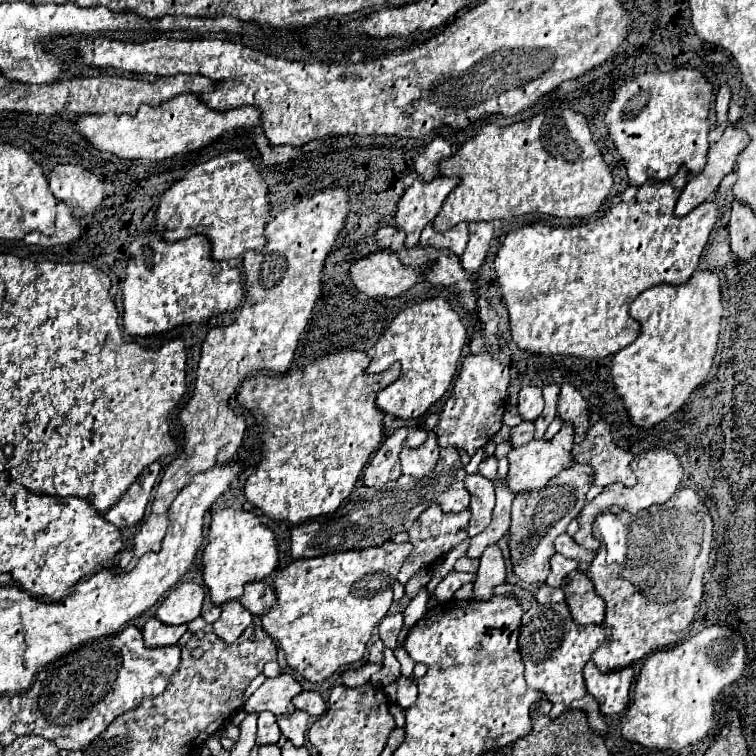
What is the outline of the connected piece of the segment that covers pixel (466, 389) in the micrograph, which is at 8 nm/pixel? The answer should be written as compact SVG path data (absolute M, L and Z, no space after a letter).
M476 353L462 361L460 375L454 383L450 397L444 403L440 421L436 427L440 447L464 449L470 457L498 433L502 427L502 415L506 409L506 389L510 383L508 367L496 361L490 353Z

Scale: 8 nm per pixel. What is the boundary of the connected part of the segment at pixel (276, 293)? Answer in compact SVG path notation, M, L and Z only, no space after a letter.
M342 187L300 199L298 203L280 211L266 225L264 235L268 243L260 253L244 253L242 269L246 295L242 307L238 309L238 319L230 327L212 329L202 341L202 357L196 369L194 393L178 415L186 441L184 453L166 467L160 479L150 505L150 515L144 519L140 531L134 537L136 557L160 549L168 527L168 507L190 483L190 479L196 473L204 473L216 465L226 465L236 457L238 447L242 445L246 423L244 417L234 417L230 397L236 395L242 381L250 375L260 371L288 371L300 333L308 325L320 295L324 259L344 225L348 209L348 195Z

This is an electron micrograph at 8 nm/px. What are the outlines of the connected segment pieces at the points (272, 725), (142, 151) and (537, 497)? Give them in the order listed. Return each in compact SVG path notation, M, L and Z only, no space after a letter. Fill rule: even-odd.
M264 711L258 717L258 735L256 735L256 745L274 745L280 739L280 727L276 723L276 715Z
M186 93L186 95L176 95L174 99L158 105L158 107L140 105L140 109L134 117L132 115L112 115L112 113L108 113L108 115L82 115L76 119L76 131L94 149L108 151L120 159L156 159L158 161L158 159L166 159L166 157L172 157L178 153L196 151L226 131L234 131L240 127L256 127L258 123L260 123L260 111L256 107L236 107L230 111L214 111L214 109L206 107L196 95Z
M574 463L572 467L564 469L550 483L542 489L522 493L512 503L512 525L510 525L510 555L512 555L512 569L514 575L524 583L546 583L550 573L548 561L556 553L554 539L560 533L566 533L566 527L584 507L586 493L592 481L592 467Z

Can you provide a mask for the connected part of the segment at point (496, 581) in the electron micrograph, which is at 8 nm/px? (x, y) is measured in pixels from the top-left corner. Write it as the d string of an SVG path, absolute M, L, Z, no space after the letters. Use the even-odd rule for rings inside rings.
M492 545L484 551L480 559L480 569L476 573L474 581L474 599L488 601L494 597L494 587L502 585L506 579L506 567L504 567L504 557L498 549L498 545Z

